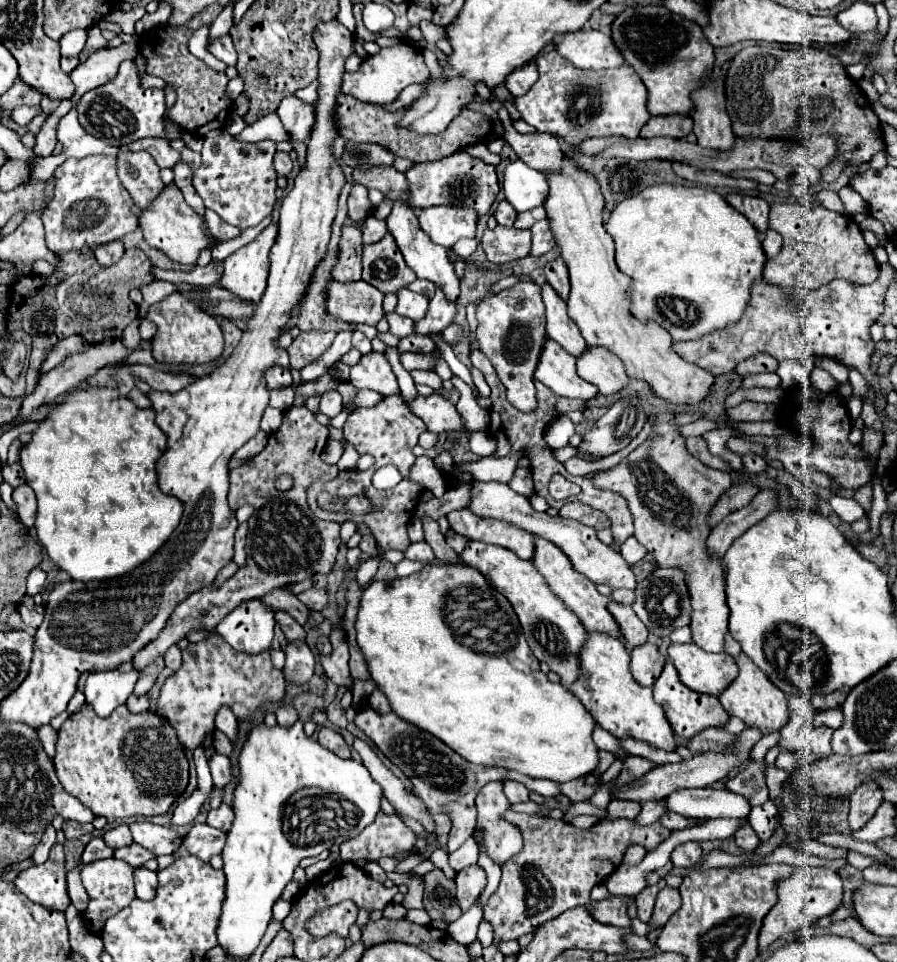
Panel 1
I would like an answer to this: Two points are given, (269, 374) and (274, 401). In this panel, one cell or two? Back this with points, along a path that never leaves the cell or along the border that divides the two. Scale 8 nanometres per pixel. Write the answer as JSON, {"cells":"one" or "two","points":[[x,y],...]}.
{"cells":"two","points":[[269,390],[281,390],[295,383]]}

